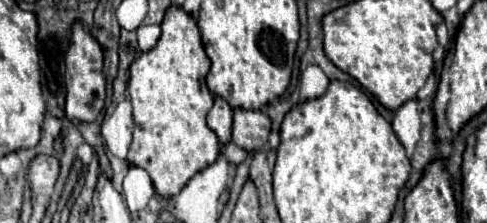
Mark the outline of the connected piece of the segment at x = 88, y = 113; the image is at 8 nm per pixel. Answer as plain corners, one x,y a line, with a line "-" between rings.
81,21
71,25
71,47
65,55
65,83
67,83
67,103
65,113
69,119
91,123
103,111
105,105
105,75
103,75
103,51
97,39
83,27

